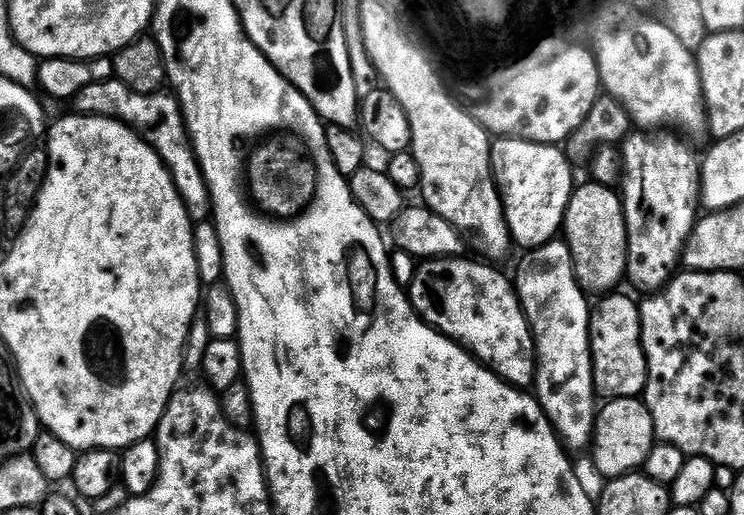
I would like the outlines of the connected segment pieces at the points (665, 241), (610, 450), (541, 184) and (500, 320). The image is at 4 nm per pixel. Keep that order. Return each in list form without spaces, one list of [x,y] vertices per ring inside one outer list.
[[[636,130],[625,137],[619,149],[622,179],[619,181],[618,191],[624,201],[624,217],[628,231],[626,276],[640,288],[652,288],[648,290],[663,288],[677,271],[684,255],[686,242],[698,219],[696,204],[698,208],[702,200],[700,195],[701,161],[692,153],[691,146],[682,137],[675,136],[672,132],[675,131]]]
[[[618,398],[607,401],[596,413],[596,431],[592,434],[592,460],[604,478],[627,476],[629,472],[643,469],[646,458],[650,454],[653,444],[657,443],[654,430],[654,418],[650,418],[650,410],[645,406],[643,399]]]
[[[496,138],[492,141],[492,172],[496,176],[496,187],[500,189],[500,201],[504,203],[504,213],[513,241],[524,250],[540,248],[557,239],[564,226],[564,215],[568,213],[568,203],[572,198],[572,165],[567,155],[557,145],[539,144],[515,138]]]
[[[441,258],[421,263],[416,269],[416,277],[410,289],[412,307],[427,324],[437,332],[457,341],[465,352],[471,352],[483,367],[489,368],[505,384],[514,388],[528,390],[535,385],[538,359],[536,357],[536,339],[532,337],[532,327],[520,305],[520,297],[511,279],[499,272],[499,267],[488,262],[475,264],[469,258]]]

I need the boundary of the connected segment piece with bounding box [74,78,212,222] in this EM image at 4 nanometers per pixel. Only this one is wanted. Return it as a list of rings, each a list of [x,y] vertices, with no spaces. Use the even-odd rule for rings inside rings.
[[[118,79],[103,80],[86,86],[75,96],[75,111],[81,116],[105,116],[111,120],[119,120],[137,132],[152,149],[162,158],[162,162],[172,175],[174,186],[182,198],[188,211],[188,217],[194,222],[204,222],[212,216],[212,195],[204,172],[200,168],[200,160],[192,147],[192,138],[188,134],[188,124],[184,121],[184,112],[175,95],[157,94],[147,96],[130,90]]]

